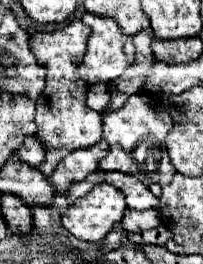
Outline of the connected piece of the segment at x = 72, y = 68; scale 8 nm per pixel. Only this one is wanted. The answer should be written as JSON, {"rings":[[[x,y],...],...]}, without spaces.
{"rings":[[[80,18],[72,20],[60,30],[54,32],[36,32],[30,36],[30,52],[36,56],[38,64],[46,68],[46,88],[36,100],[36,138],[44,144],[44,162],[40,164],[40,172],[50,178],[50,172],[56,168],[56,164],[70,154],[76,148],[88,148],[94,146],[102,138],[102,114],[90,110],[86,106],[86,94],[88,86],[82,82],[82,78],[76,72],[76,66],[80,64],[86,42],[90,36],[90,28],[82,24]]]}

